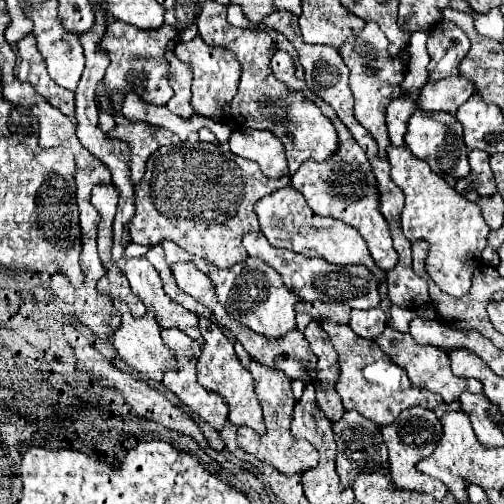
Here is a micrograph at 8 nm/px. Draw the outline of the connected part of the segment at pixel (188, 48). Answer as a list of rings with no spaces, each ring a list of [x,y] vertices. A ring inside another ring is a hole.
[[[196,37],[188,43],[180,43],[174,49],[174,55],[192,67],[192,107],[196,115],[210,117],[214,121],[224,121],[230,117],[230,101],[236,95],[238,79],[240,79],[240,63],[232,51],[224,47],[212,47]]]

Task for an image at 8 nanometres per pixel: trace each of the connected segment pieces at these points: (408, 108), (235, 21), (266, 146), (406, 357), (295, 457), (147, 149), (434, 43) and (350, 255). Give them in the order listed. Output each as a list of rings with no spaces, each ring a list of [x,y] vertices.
[[[400,97],[390,103],[386,123],[390,141],[394,147],[404,147],[404,133],[406,133],[406,121],[410,119],[410,113],[414,113],[414,101],[410,97]]]
[[[230,3],[230,5],[227,6],[227,20],[230,24],[237,27],[246,28],[255,26],[246,19],[244,14],[242,14],[241,7],[234,3]]]
[[[238,129],[230,137],[230,151],[238,157],[256,161],[266,177],[280,179],[282,175],[288,175],[284,147],[270,131]]]
[[[386,327],[386,331],[382,335],[378,335],[376,343],[380,345],[380,349],[394,363],[398,363],[406,371],[406,375],[408,375],[408,379],[410,379],[410,383],[414,387],[422,387],[422,389],[428,389],[428,391],[434,391],[434,393],[442,395],[442,399],[446,403],[452,403],[452,399],[458,399],[458,395],[462,391],[470,391],[470,393],[476,393],[476,395],[482,393],[482,383],[478,379],[462,379],[462,377],[454,377],[452,375],[450,357],[446,355],[446,351],[442,351],[438,347],[416,345],[414,339],[408,333],[400,333],[400,331],[394,331],[390,327]]]
[[[232,339],[234,341],[234,349],[236,349],[236,355],[240,359],[240,363],[252,373],[254,377],[254,391],[256,391],[256,397],[262,405],[262,411],[264,412],[264,421],[266,421],[266,435],[256,435],[252,429],[248,427],[240,427],[238,429],[238,445],[242,451],[258,457],[258,459],[264,459],[266,463],[270,463],[278,473],[282,473],[284,477],[294,477],[294,475],[302,475],[304,471],[312,469],[318,465],[318,451],[308,443],[308,441],[302,441],[302,439],[294,439],[290,435],[290,421],[292,421],[292,409],[294,409],[294,395],[292,395],[292,389],[290,389],[290,379],[286,379],[286,375],[282,371],[276,371],[276,369],[270,369],[270,367],[264,367],[260,363],[256,363],[246,351],[244,347],[240,345],[240,341]]]
[[[114,115],[116,129],[110,131],[110,139],[126,139],[130,143],[130,179],[134,185],[140,183],[148,157],[162,145],[172,143],[172,133],[168,129],[144,123],[130,121],[124,115]]]
[[[440,21],[428,37],[428,79],[438,81],[460,75],[458,63],[470,49],[470,39],[450,21]]]
[[[282,187],[282,189],[262,197],[254,205],[254,211],[258,215],[260,231],[266,235],[270,245],[284,247],[284,249],[302,253],[306,257],[322,257],[328,263],[336,263],[336,265],[364,265],[366,269],[370,269],[372,275],[376,275],[378,283],[386,281],[386,273],[374,265],[362,235],[342,221],[316,215],[308,207],[304,195],[300,191],[296,191],[294,187]]]

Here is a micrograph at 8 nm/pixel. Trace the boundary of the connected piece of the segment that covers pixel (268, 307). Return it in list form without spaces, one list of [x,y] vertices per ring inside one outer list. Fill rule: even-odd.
[[[160,241],[164,253],[166,253],[166,263],[172,267],[174,263],[186,261],[186,259],[194,259],[196,267],[200,271],[204,271],[210,281],[214,283],[214,291],[218,297],[218,303],[222,303],[222,307],[226,309],[226,313],[230,317],[234,317],[236,321],[240,321],[242,325],[246,325],[248,329],[268,337],[268,339],[278,339],[282,335],[286,335],[288,331],[296,329],[296,311],[294,305],[300,301],[284,283],[282,277],[268,267],[264,261],[248,257],[240,263],[236,263],[230,269],[216,269],[214,265],[208,265],[202,257],[194,257],[194,255],[186,255],[184,249],[180,249],[176,243],[172,241]]]

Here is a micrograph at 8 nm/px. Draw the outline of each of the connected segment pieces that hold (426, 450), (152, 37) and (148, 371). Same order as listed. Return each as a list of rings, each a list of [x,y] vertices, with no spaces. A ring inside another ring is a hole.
[[[412,407],[412,409],[402,411],[390,427],[382,429],[382,437],[384,437],[384,443],[388,445],[388,453],[390,453],[390,475],[392,475],[392,481],[396,483],[396,487],[400,487],[404,491],[412,491],[412,493],[432,495],[438,501],[444,499],[446,487],[438,479],[418,475],[418,471],[416,471],[416,463],[420,459],[426,459],[438,445],[440,433],[442,433],[442,425],[440,425],[436,413],[432,409],[424,409],[424,407]]]
[[[112,21],[106,27],[106,33],[100,41],[100,49],[110,57],[110,65],[106,69],[106,75],[102,79],[102,85],[108,93],[136,93],[142,101],[150,105],[166,105],[168,99],[172,97],[172,87],[168,83],[168,63],[166,63],[166,51],[170,45],[178,43],[178,33],[170,25],[162,25],[158,29],[150,31],[138,31],[136,27],[122,23],[122,21]],[[140,73],[142,75],[142,89],[136,91],[132,87],[132,75]]]
[[[114,299],[114,307],[120,311],[122,315],[122,325],[120,329],[114,331],[114,347],[118,351],[118,355],[122,357],[122,361],[142,379],[148,381],[162,381],[162,375],[166,369],[174,369],[176,367],[176,357],[172,355],[172,351],[162,343],[160,337],[160,325],[154,319],[154,311],[146,311],[146,315],[142,319],[134,319],[130,315],[130,309],[126,307],[126,303],[122,303],[120,299]]]

